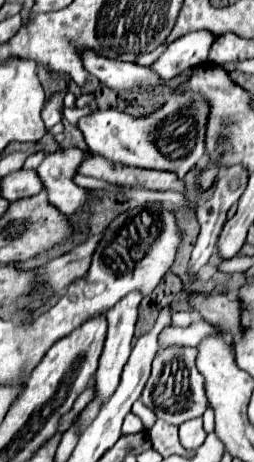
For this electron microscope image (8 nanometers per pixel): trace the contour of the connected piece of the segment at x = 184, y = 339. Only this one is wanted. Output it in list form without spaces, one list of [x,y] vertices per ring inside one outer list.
[[[198,320],[188,328],[176,328],[176,326],[168,326],[162,336],[160,336],[160,344],[162,346],[198,346],[200,340],[208,334],[214,334],[214,326]]]

